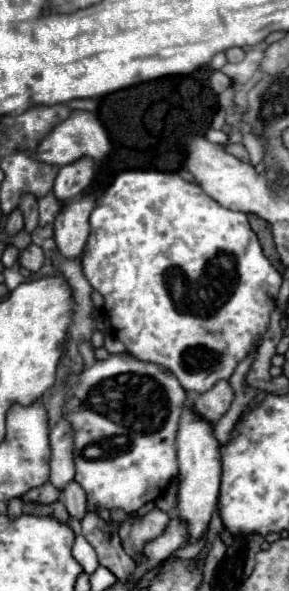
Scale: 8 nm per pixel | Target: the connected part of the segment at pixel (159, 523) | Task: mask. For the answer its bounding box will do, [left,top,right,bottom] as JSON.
[119,509,169,561]

